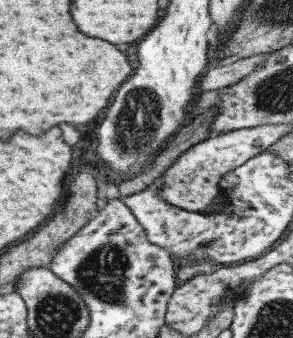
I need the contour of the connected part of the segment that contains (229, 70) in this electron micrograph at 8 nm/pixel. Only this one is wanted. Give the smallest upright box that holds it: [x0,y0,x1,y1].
[198,53,272,93]

